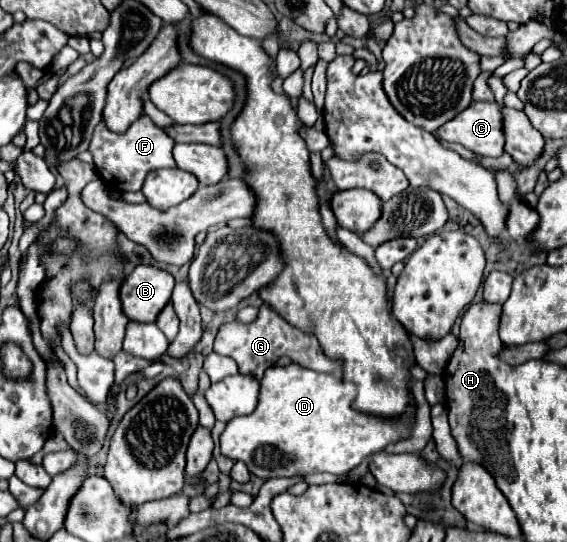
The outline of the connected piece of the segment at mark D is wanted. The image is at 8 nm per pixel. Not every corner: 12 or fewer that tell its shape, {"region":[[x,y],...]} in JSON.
{"region":[[274,365],[220,451],[260,479],[344,475],[414,421]]}

